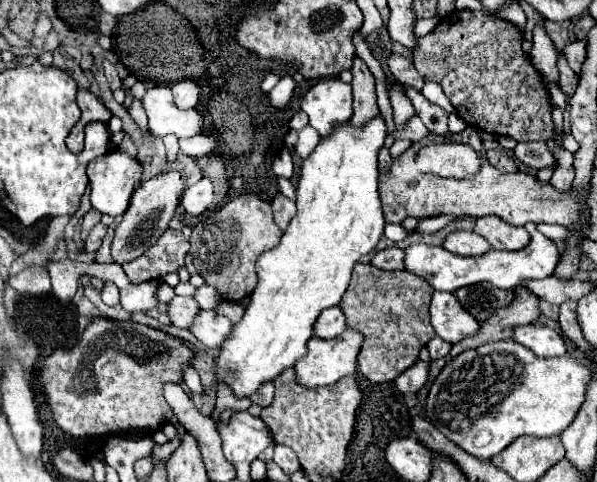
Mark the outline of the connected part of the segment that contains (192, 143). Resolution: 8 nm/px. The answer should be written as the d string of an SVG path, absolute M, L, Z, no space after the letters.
M199 135L189 139L179 139L179 148L189 156L203 156L209 152L213 152L215 148L219 148L221 140L219 136Z

